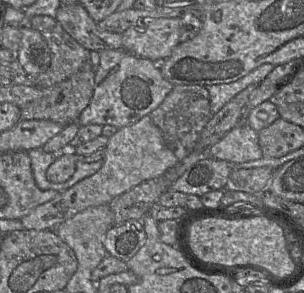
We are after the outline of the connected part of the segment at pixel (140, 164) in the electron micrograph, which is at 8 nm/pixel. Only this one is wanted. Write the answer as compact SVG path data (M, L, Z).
M150 114L137 122L121 127L109 138L105 148L103 165L95 174L84 178L74 186L59 192L52 200L34 208L20 219L27 230L50 230L89 207L109 205L116 197L134 186L162 175L177 164L176 155L167 147L160 129Z

